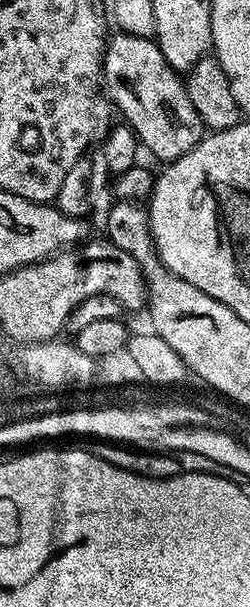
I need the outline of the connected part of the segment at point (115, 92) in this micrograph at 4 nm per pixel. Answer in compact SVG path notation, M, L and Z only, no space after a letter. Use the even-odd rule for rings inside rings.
M120 32L114 33L105 43L105 61L103 63L103 90L108 101L122 114L124 125L135 132L138 143L145 146L161 161L168 164L187 156L191 148L199 145L203 137L203 127L199 120L199 112L191 104L191 96L187 92L182 75L167 64L163 52L156 41L143 36L131 36Z

